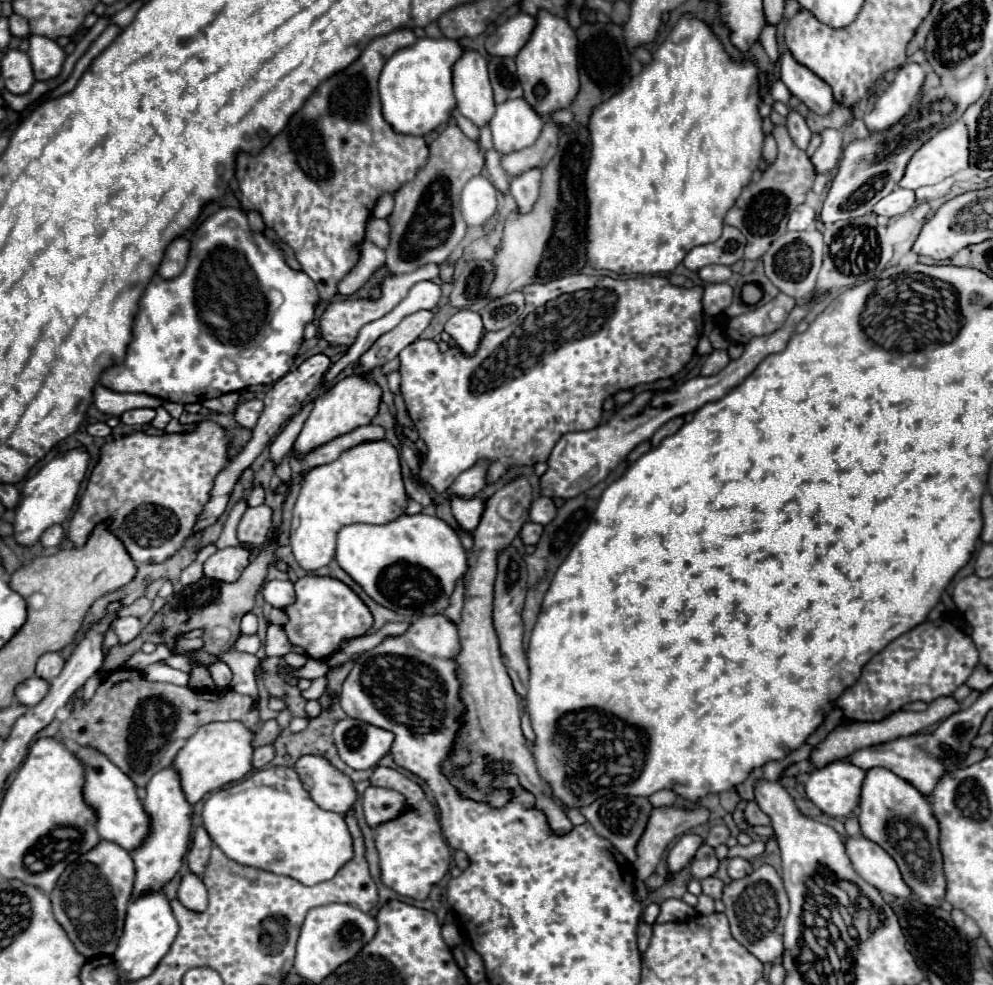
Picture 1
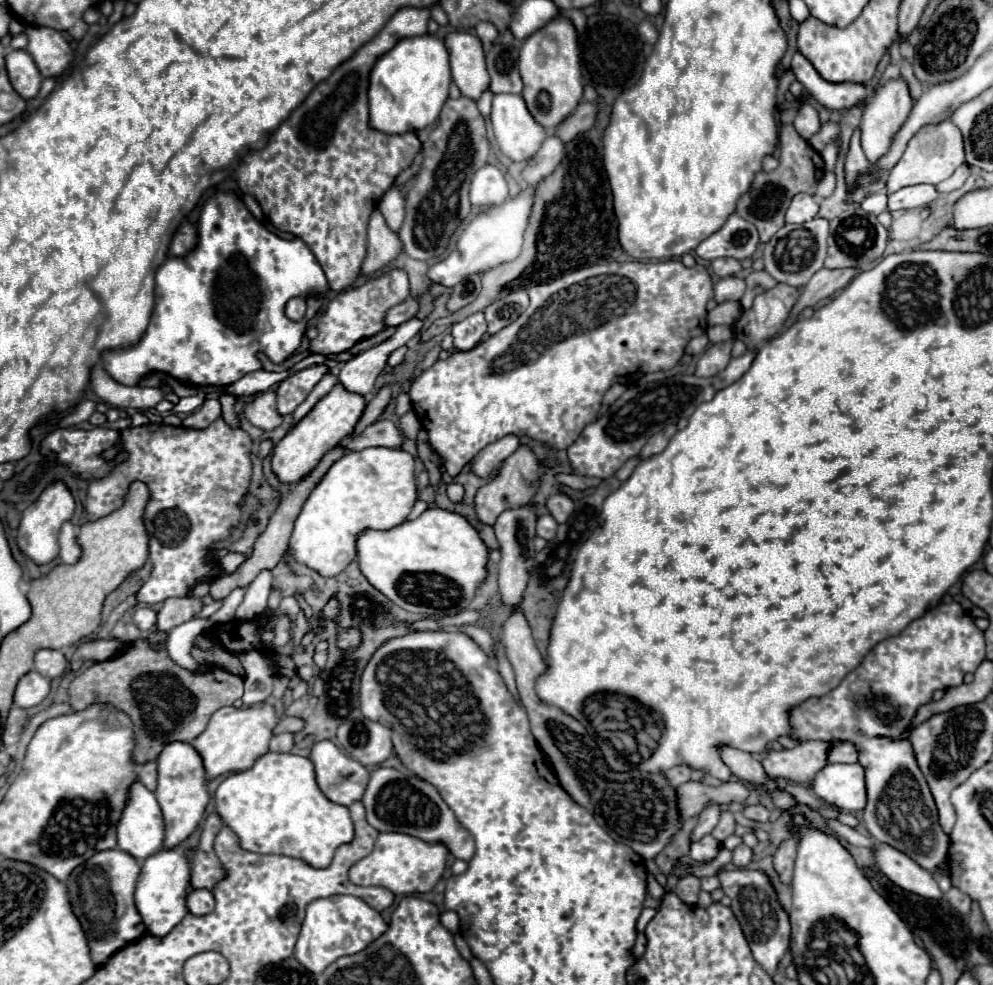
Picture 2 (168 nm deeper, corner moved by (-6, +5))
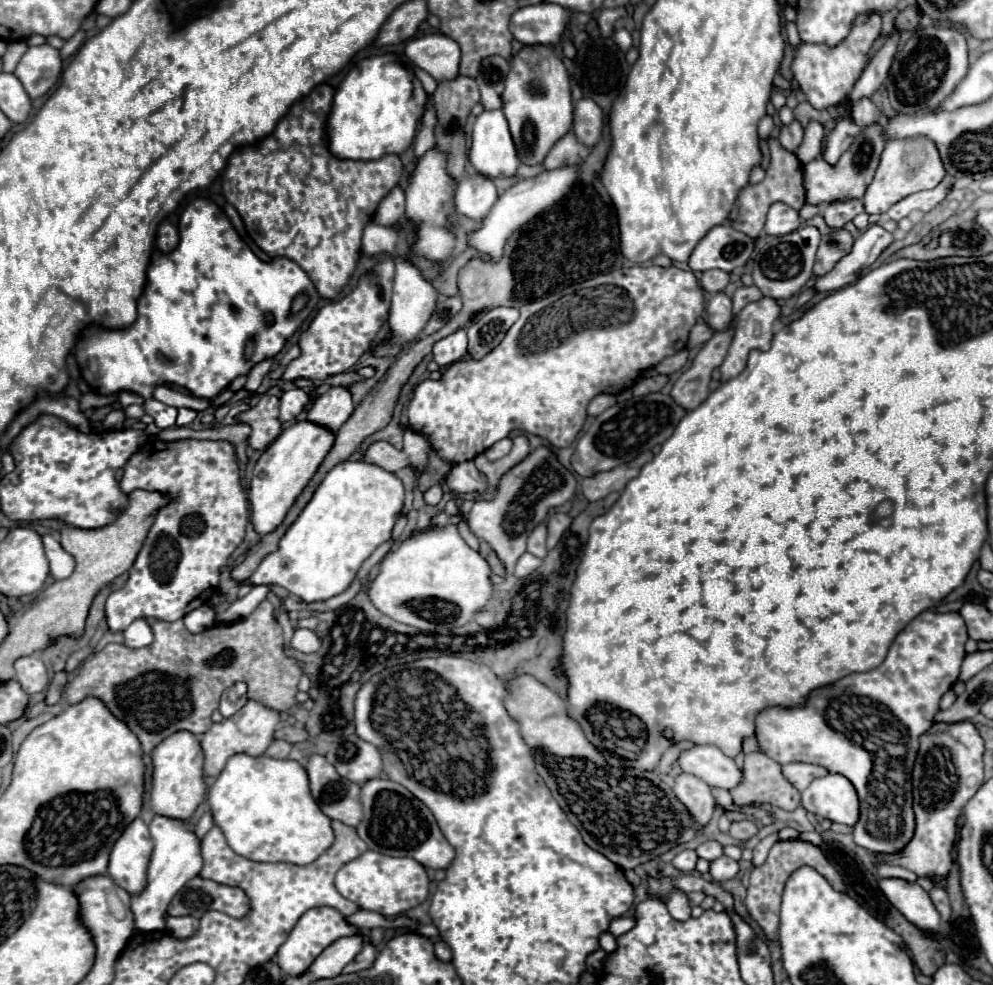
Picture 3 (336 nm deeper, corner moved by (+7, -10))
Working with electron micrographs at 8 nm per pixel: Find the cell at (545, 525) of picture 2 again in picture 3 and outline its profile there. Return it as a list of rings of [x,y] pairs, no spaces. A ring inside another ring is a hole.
[[[540,523],[528,537],[528,551],[540,559],[546,557],[548,549],[546,549],[546,525]]]

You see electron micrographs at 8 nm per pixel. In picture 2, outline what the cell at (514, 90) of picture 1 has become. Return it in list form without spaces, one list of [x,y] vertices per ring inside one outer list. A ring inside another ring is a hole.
[[[493,44],[489,50],[489,76],[491,76],[491,92],[511,92],[521,94],[523,82],[519,76],[519,50],[507,44]]]

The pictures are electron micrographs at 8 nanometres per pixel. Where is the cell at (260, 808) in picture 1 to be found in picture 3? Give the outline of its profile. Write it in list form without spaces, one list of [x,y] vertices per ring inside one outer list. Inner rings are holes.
[[[246,753],[232,755],[210,789],[210,807],[214,823],[224,831],[228,845],[242,857],[252,861],[286,861],[294,865],[308,865],[316,861],[332,843],[334,833],[330,819],[320,811],[318,803],[310,795],[306,769],[292,759],[272,759],[266,755],[250,757]]]

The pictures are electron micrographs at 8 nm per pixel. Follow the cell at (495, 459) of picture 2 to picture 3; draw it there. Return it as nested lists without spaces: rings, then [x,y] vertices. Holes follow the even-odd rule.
[[[506,437],[506,439],[500,439],[498,443],[494,443],[490,449],[486,449],[484,453],[486,453],[486,457],[490,459],[490,461],[496,461],[496,459],[502,459],[504,455],[508,455],[508,451],[512,449],[512,439],[510,437]]]

